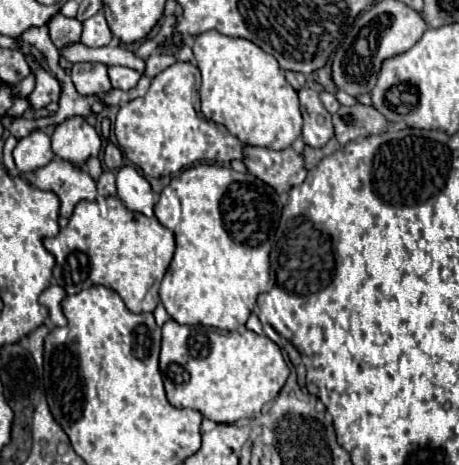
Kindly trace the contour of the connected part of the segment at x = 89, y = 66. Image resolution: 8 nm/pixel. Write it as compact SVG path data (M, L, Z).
M75 63L71 69L71 79L75 89L85 97L105 95L113 91L107 75L105 63Z

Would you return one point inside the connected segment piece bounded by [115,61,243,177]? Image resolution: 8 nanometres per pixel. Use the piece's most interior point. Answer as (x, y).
(161, 133)

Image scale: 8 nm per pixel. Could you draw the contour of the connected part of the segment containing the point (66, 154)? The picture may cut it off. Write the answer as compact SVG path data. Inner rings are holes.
M71 117L59 123L51 135L53 153L75 167L83 167L89 157L97 157L101 147L99 133L81 117Z

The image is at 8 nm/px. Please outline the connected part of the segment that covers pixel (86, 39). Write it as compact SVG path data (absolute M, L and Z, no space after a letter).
M101 11L83 23L83 35L81 35L83 45L105 47L111 43L111 39L113 39L113 33L111 33L111 29L105 21L105 15Z

